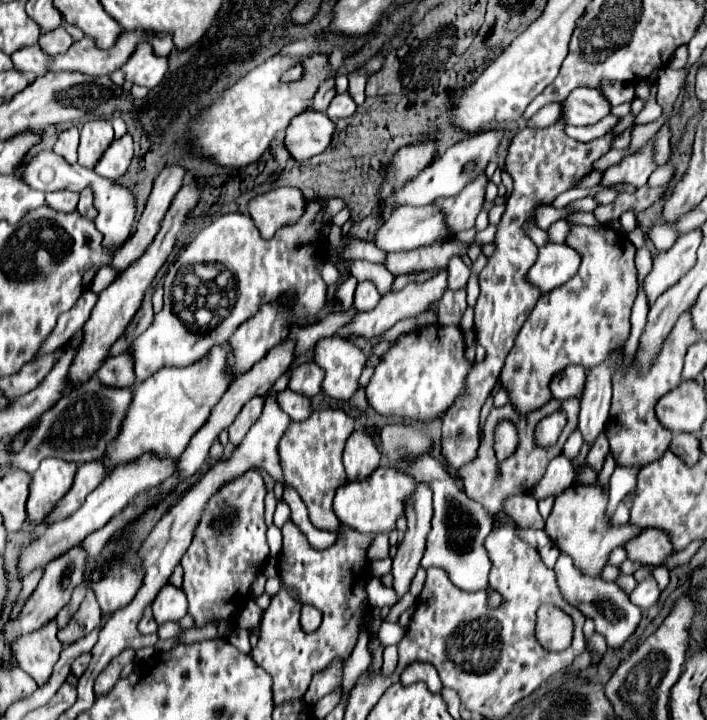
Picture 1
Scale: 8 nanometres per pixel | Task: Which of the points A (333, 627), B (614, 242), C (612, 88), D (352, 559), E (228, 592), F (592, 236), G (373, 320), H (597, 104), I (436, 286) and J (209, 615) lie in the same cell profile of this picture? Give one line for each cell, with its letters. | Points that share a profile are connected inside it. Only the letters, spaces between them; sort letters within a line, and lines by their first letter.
A D
B F
C
E J
G I
H

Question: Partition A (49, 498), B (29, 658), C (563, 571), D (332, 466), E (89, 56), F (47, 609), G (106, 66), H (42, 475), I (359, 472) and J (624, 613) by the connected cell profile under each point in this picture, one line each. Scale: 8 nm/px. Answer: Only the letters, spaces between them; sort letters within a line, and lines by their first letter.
A H
B
C J
D
E G
F
I

